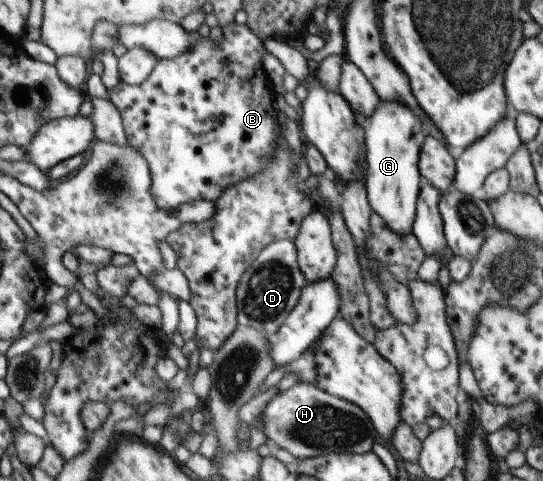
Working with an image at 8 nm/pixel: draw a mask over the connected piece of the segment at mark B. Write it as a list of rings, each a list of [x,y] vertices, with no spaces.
[[[235,21],[222,25],[222,36],[219,42],[213,41],[210,37],[196,37],[191,47],[187,51],[182,52],[179,56],[161,59],[157,63],[156,70],[152,72],[143,84],[130,85],[129,83],[120,82],[110,92],[110,100],[122,112],[124,127],[128,142],[131,147],[136,148],[147,160],[152,173],[152,195],[156,200],[157,208],[172,213],[180,205],[185,203],[195,203],[197,201],[214,201],[225,192],[226,188],[231,187],[235,182],[241,183],[249,179],[259,171],[263,171],[272,160],[272,153],[276,150],[277,144],[277,120],[273,116],[273,106],[271,106],[271,98],[259,94],[259,86],[255,86],[257,78],[265,78],[263,70],[261,70],[261,56],[266,50],[262,45],[262,40],[250,29],[247,24],[239,24]]]

